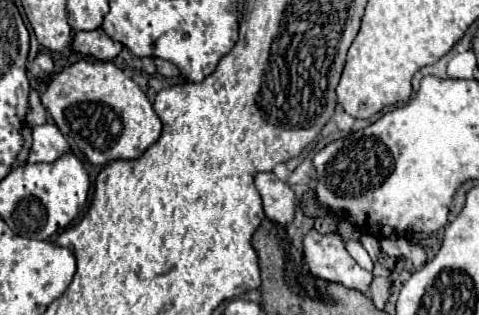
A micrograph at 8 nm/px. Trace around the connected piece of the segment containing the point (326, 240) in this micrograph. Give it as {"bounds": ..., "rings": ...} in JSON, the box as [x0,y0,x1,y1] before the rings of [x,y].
{"bounds":[303,230,363,288],"rings":[[[311,230],[303,240],[305,262],[311,274],[327,282],[339,282],[347,288],[363,288],[363,268],[347,254],[343,238],[339,234],[319,234]]]}

